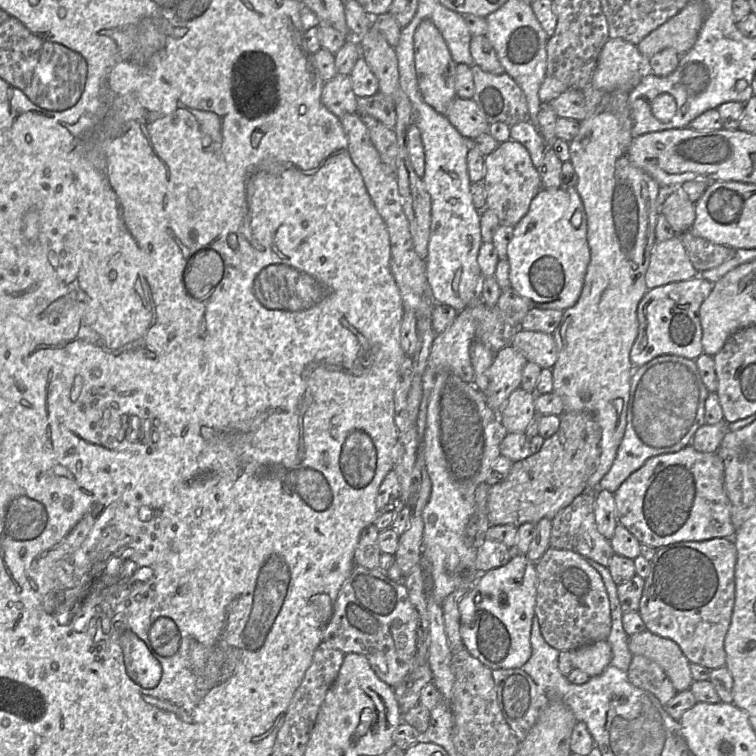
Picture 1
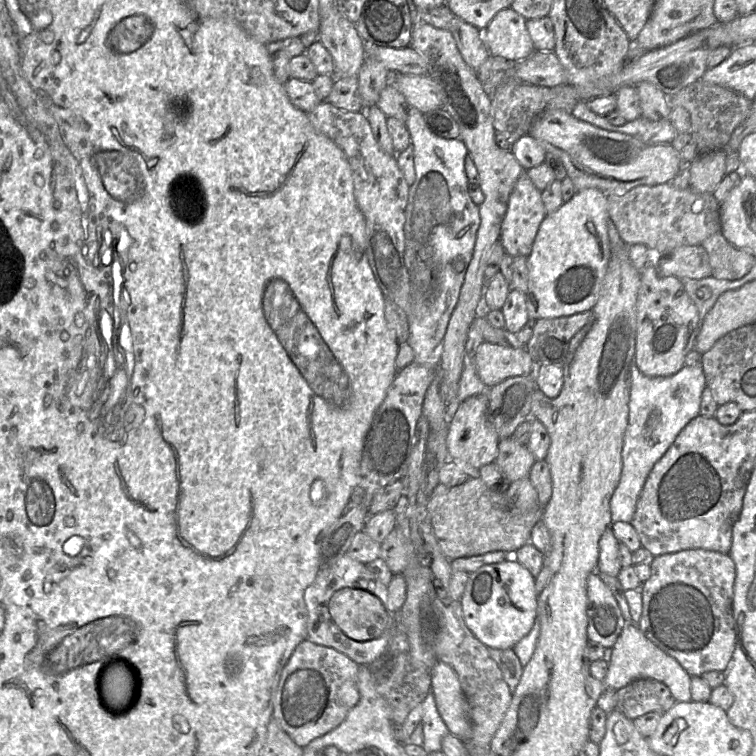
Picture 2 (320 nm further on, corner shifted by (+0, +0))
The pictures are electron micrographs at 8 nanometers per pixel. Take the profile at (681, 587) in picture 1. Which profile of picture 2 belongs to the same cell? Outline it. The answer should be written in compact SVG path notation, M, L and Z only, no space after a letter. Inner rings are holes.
M688 549L654 557L650 564L650 569L651 576L646 582L641 584L640 589L642 594L642 614L637 624L640 631L659 649L678 661L690 676L701 677L704 673L709 671L725 673L729 668L735 649L734 582L736 570L734 561L730 555L705 549Z

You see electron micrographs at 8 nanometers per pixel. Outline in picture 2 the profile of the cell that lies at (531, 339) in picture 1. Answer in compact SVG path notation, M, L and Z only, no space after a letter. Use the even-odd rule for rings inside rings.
M483 341L475 350L473 361L479 378L488 388L510 377L533 377L534 361L525 346L510 348Z

